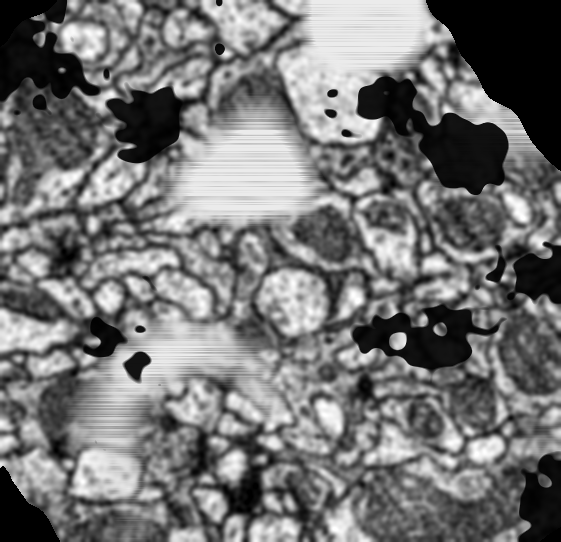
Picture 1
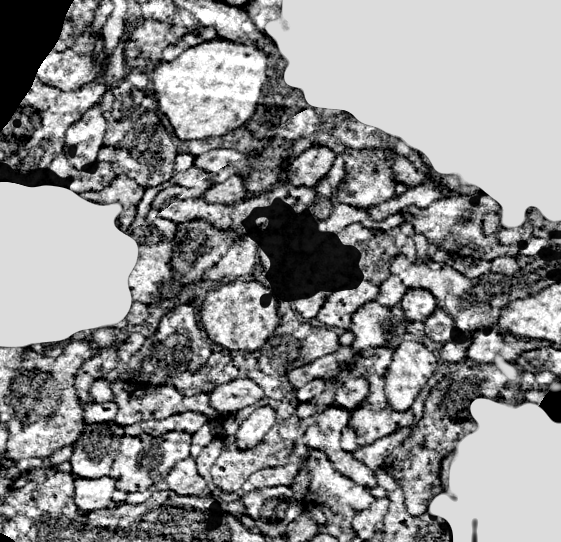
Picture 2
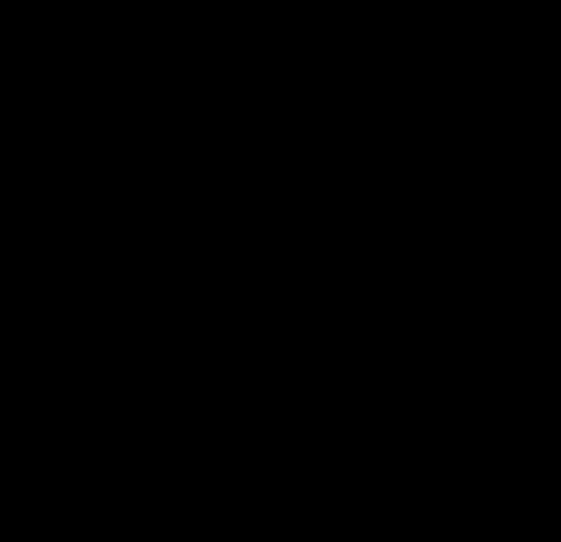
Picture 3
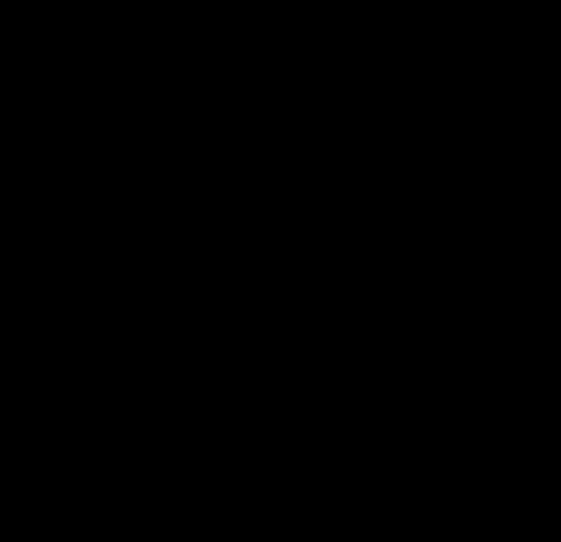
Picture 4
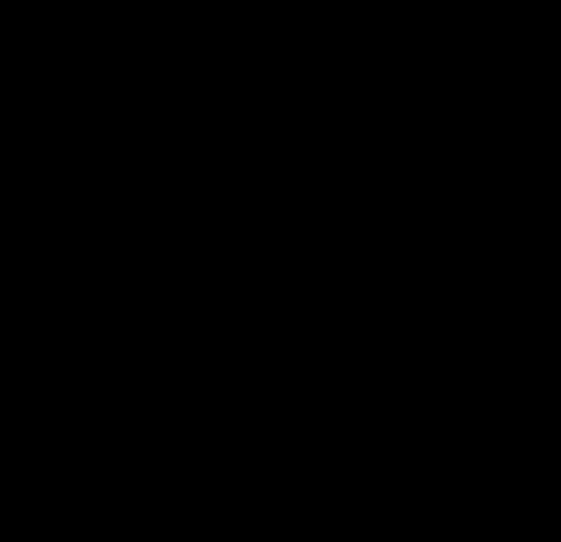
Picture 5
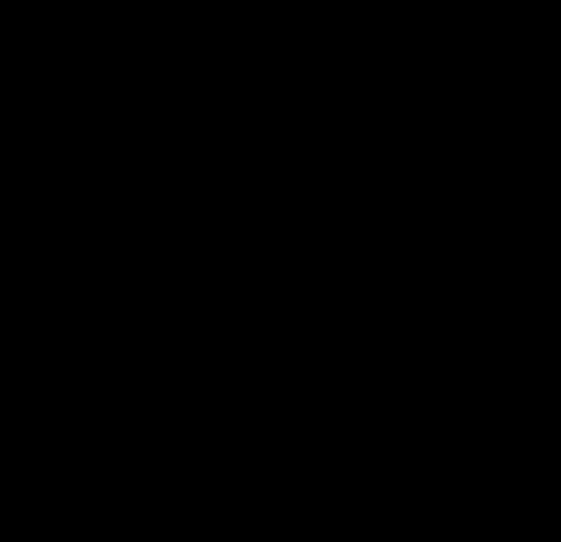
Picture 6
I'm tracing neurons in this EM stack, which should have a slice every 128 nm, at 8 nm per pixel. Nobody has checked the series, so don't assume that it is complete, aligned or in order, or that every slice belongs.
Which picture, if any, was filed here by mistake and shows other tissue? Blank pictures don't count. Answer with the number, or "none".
none

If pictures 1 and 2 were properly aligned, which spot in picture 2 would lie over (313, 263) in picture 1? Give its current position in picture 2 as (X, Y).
(211, 275)

